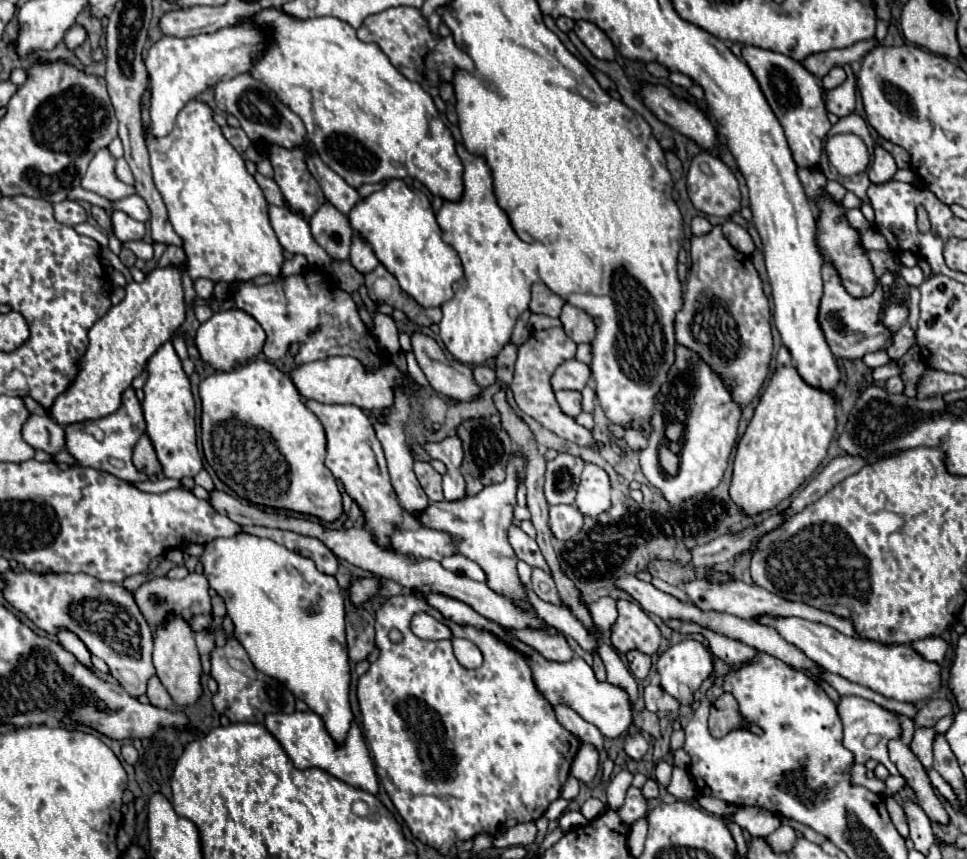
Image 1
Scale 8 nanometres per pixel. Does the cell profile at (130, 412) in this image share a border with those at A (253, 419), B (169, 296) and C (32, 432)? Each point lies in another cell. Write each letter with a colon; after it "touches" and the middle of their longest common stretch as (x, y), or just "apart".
A: apart
B: touches (116, 409)
C: touches (64, 438)

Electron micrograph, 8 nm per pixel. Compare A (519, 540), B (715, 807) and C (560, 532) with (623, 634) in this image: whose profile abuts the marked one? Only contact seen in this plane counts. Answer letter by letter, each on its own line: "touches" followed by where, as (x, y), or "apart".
A: apart
B: apart
C: apart

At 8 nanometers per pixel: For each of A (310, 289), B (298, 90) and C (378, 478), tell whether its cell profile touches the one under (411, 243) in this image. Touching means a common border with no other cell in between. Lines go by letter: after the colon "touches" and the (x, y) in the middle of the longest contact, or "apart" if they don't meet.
A: apart
B: touches (394, 178)
C: apart

